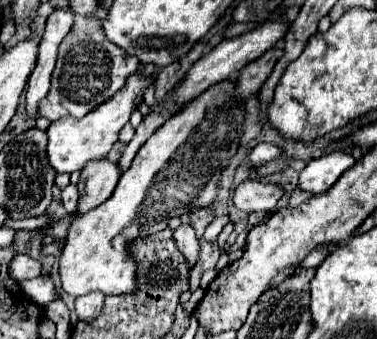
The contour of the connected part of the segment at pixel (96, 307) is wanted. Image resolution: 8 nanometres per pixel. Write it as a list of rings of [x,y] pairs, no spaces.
[[[88,293],[76,299],[76,315],[80,321],[94,321],[100,315],[104,303],[104,295],[102,293]]]

